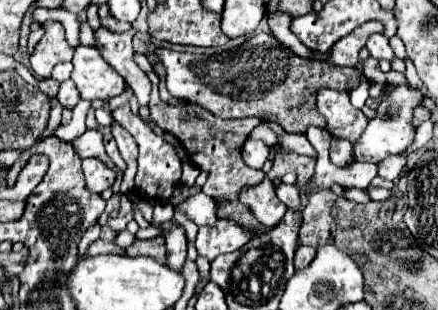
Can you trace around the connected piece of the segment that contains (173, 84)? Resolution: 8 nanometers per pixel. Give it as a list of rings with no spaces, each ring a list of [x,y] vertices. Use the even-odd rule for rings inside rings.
[[[256,34],[254,38],[246,40],[242,46],[232,48],[222,54],[212,54],[212,56],[176,52],[176,50],[168,50],[168,48],[156,48],[150,44],[146,48],[166,68],[168,92],[172,96],[176,96],[178,100],[198,104],[220,118],[260,116],[262,120],[278,122],[286,132],[292,132],[292,134],[304,134],[310,124],[324,126],[324,122],[320,122],[320,114],[316,114],[316,98],[314,98],[316,90],[320,86],[332,86],[336,90],[352,90],[360,84],[360,72],[356,68],[340,68],[340,66],[336,68],[336,66],[328,66],[326,62],[320,62],[320,60],[300,58],[300,56],[292,54],[288,48],[284,48],[270,34]]]

